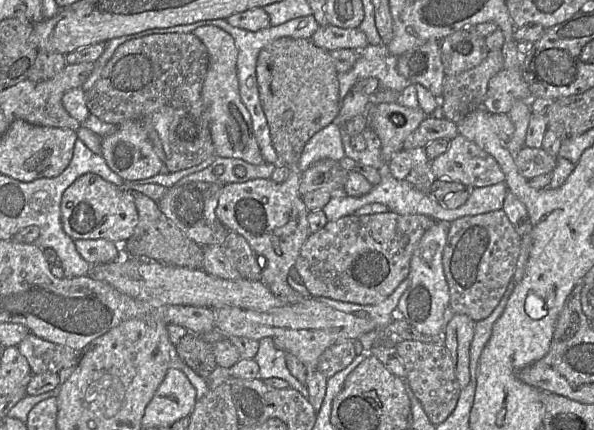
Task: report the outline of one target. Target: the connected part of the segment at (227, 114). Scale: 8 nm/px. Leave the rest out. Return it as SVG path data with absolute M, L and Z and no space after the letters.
M200 26L193 31L206 46L209 53L209 68L203 85L203 101L208 114L215 155L236 158L259 165L264 161L257 143L251 115L240 97L237 74L238 48L234 38L216 26Z

